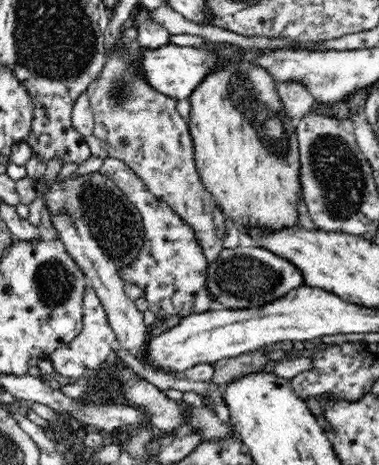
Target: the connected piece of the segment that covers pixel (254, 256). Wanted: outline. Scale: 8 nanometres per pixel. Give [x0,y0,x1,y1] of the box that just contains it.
[208,246,304,309]

